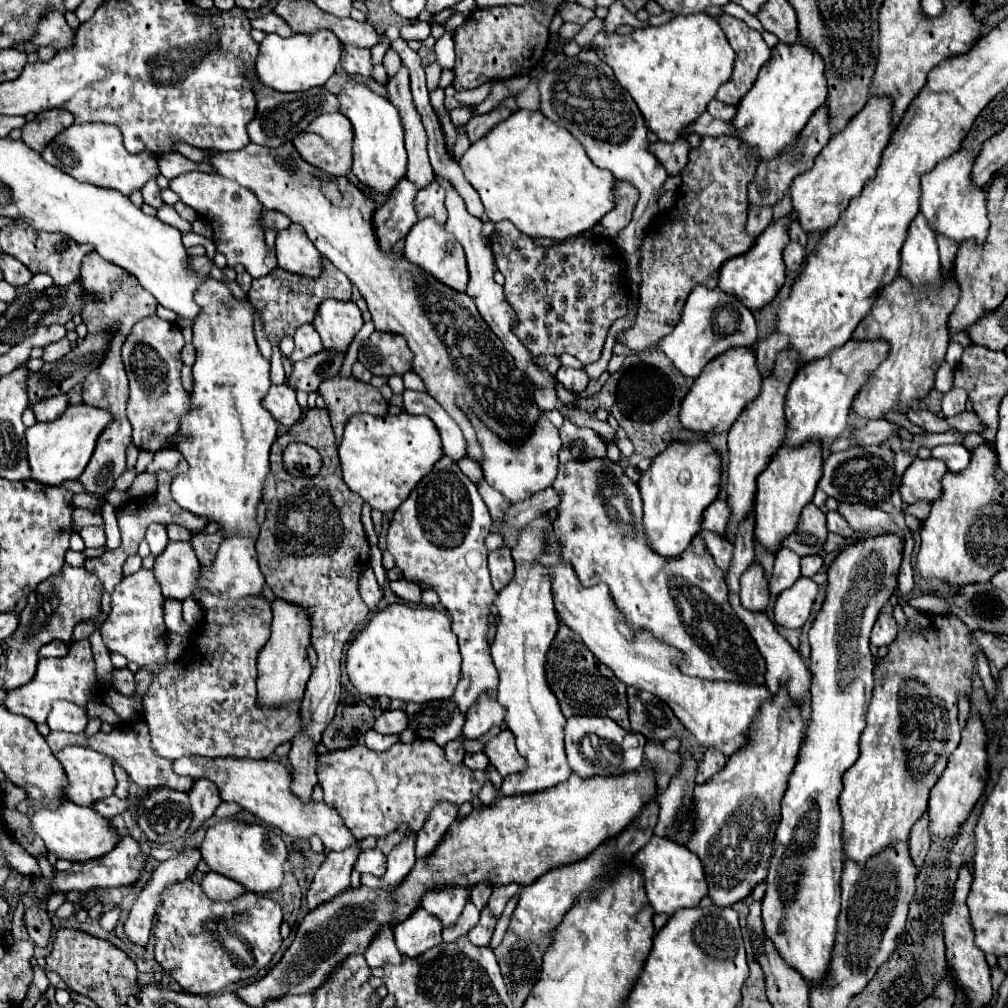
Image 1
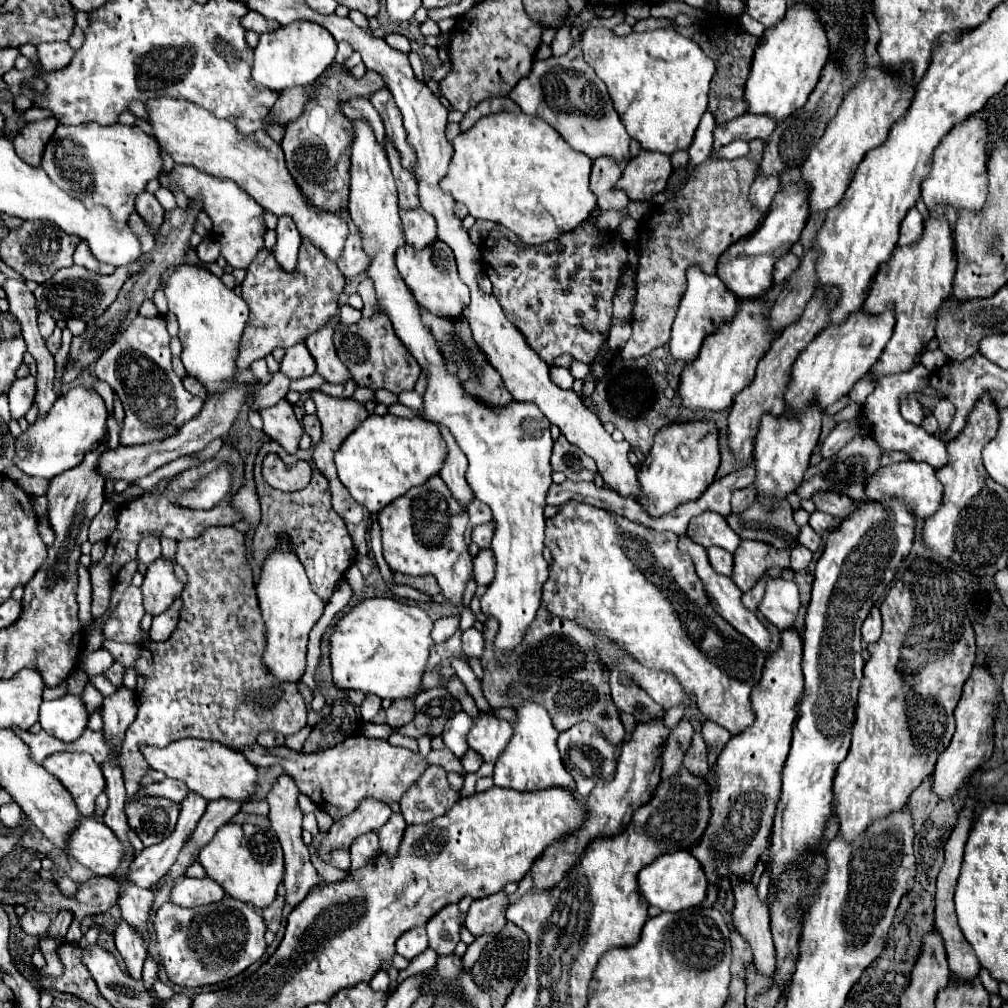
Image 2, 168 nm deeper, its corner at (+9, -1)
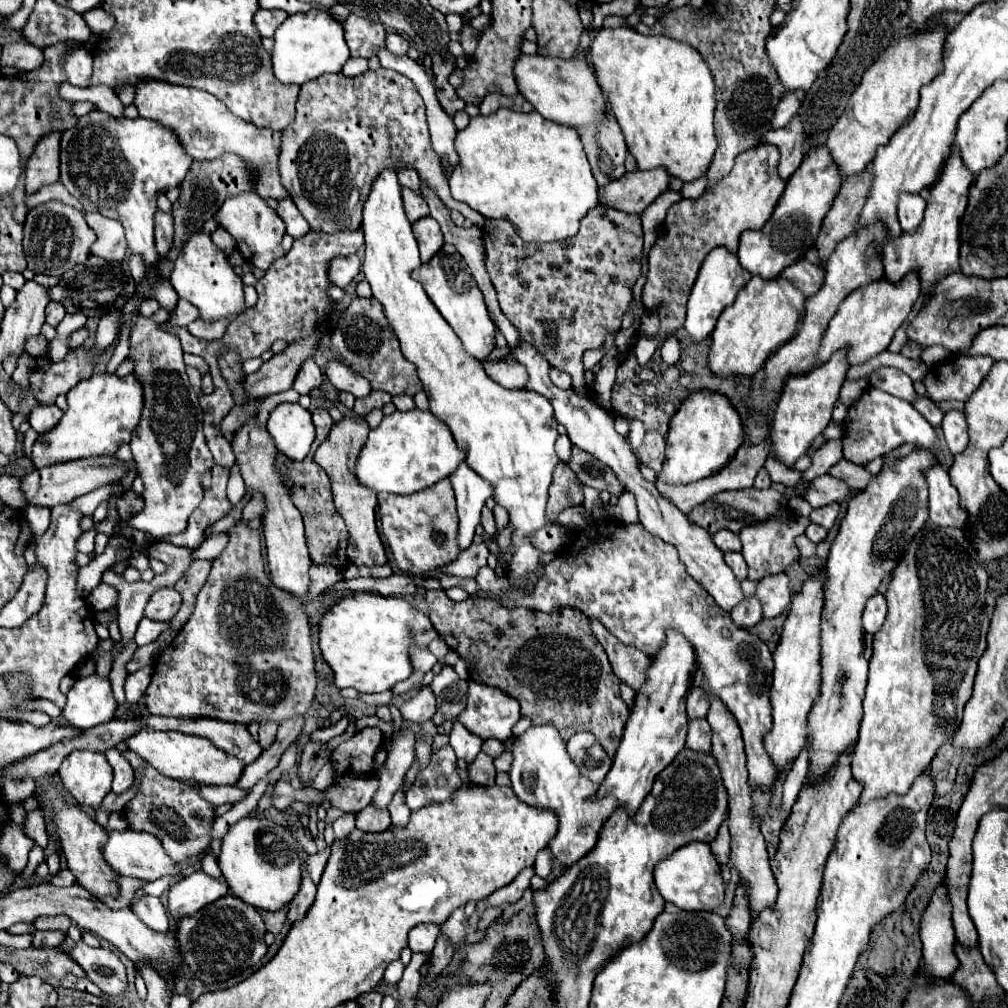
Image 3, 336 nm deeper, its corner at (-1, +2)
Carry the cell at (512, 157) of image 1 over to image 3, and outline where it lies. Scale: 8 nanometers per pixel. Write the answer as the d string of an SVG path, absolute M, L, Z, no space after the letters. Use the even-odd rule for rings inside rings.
M500 107L492 115L476 115L468 127L456 135L456 151L460 157L458 171L452 173L450 191L456 201L466 203L488 219L506 219L514 225L516 233L528 243L546 243L568 239L578 233L580 219L588 209L598 205L598 185L590 171L582 141L572 127L548 123L538 111L518 113Z

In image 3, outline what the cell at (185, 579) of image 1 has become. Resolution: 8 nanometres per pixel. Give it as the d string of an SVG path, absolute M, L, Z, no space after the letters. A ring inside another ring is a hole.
M164 587L150 597L144 609L144 617L152 621L170 621L180 609L180 605L182 605L180 593L176 593L172 587Z

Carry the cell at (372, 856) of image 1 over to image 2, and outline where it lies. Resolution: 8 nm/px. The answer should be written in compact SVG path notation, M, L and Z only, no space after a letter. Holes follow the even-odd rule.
M368 832L356 838L350 846L350 856L352 856L352 870L368 866L378 854L378 834Z

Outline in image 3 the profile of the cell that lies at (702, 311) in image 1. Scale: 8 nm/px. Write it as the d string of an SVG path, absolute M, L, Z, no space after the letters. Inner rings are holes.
M714 247L706 255L704 263L700 265L698 279L692 287L690 299L688 299L688 313L686 313L686 323L684 323L686 331L690 333L690 337L694 341L702 341L712 333L722 309L728 307L730 303L734 303L738 291L750 281L750 277L752 275L748 271L744 271L744 267L740 267L736 255L732 255L726 247Z

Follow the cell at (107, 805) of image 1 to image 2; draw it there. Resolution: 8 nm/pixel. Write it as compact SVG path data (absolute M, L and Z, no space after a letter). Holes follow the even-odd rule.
M166 778L162 782L152 782L152 784L140 786L140 790L134 794L134 798L130 798L126 802L130 804L130 802L136 802L136 800L148 798L148 796L162 796L162 798L170 798L174 802L182 802L186 798L186 794L188 794L188 786L184 782Z

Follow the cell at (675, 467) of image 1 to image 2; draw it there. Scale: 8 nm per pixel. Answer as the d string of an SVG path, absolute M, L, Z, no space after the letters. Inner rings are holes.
M688 422L664 426L654 440L650 454L638 468L640 496L636 498L640 506L652 516L664 516L676 510L680 504L698 500L702 492L714 482L720 464L718 452L718 430L714 422Z

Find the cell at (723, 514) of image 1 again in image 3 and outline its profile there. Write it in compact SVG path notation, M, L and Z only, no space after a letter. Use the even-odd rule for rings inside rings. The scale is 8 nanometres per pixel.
M722 529L722 531L718 531L712 539L714 539L716 547L718 547L722 553L728 553L728 551L742 551L740 537L738 537L736 533L732 533L732 531Z

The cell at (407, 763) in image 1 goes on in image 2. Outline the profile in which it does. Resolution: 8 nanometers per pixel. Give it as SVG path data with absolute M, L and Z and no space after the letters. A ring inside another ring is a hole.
M362 734L350 736L334 748L318 754L302 754L286 746L266 750L256 744L246 748L244 756L258 768L280 764L296 780L300 792L306 794L320 810L328 812L332 820L352 814L366 798L376 798L384 804L400 802L402 794L406 794L406 790L410 790L410 786L422 776L422 770L430 766L420 752L396 748L388 744L388 740L366 738Z

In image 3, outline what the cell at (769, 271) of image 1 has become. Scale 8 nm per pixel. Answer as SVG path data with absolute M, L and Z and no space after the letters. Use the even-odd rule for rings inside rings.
M814 145L806 153L802 165L788 179L784 195L774 207L772 217L760 231L744 231L740 235L738 259L744 269L752 275L760 275L764 279L774 279L784 271L784 267L802 259L806 251L816 243L816 235L822 227L824 215L832 207L832 201L840 189L840 173L836 163L832 163L832 155L826 145Z

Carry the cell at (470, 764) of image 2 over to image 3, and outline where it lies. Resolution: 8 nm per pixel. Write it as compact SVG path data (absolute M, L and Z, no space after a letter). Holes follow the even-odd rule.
M486 739L482 745L482 751L488 753L492 759L496 759L504 751L504 743L500 743L498 739Z

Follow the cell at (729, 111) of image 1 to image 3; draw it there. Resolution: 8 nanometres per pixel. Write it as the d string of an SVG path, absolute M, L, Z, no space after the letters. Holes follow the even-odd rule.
M666 191L666 193L662 193L644 213L642 213L642 228L643 228L643 257L642 257L642 270L641 273L644 275L648 272L648 253L654 245L654 241L656 241L656 229L658 229L658 225L662 225L664 223L664 217L666 217L666 211L668 211L668 207L672 205L672 203L676 203L676 201L680 201L682 197L680 197L680 193L676 193L676 191Z

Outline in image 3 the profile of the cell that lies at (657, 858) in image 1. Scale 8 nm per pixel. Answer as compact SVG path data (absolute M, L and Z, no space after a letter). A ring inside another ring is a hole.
M696 841L676 849L668 859L660 861L654 869L654 883L660 895L686 911L714 911L724 901L724 881L720 865L708 843Z

